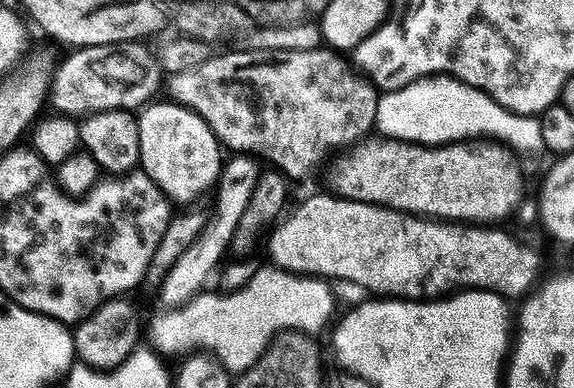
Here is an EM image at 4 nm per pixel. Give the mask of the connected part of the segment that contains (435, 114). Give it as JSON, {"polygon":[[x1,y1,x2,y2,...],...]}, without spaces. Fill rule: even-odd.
{"polygon":[[447,75,420,77,401,89,381,92,375,128,385,136,397,137,400,141,415,141,418,145,446,145,487,137,500,140,521,154,544,149,540,122,535,116,503,109,492,97,487,97,484,90,470,87]]}

